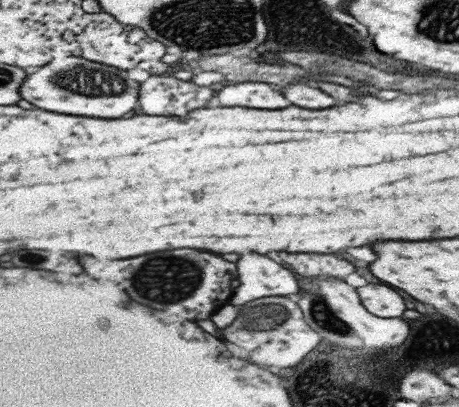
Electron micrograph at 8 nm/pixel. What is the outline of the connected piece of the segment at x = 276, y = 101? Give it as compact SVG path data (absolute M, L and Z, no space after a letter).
M226 83L216 94L221 107L251 107L251 109L285 109L291 103L283 97L281 91L275 91L269 83Z

